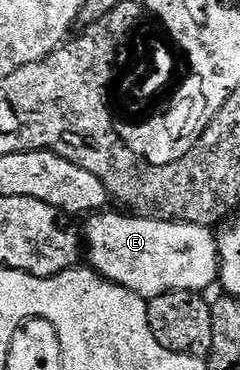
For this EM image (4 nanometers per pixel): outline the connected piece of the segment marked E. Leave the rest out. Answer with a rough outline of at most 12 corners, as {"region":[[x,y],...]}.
{"region":[[101,211],[86,257],[145,299],[203,294],[209,226]]}

